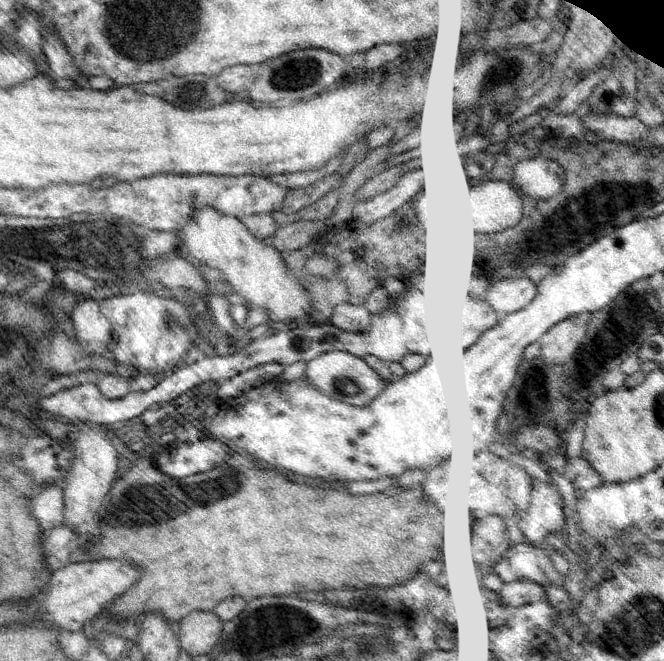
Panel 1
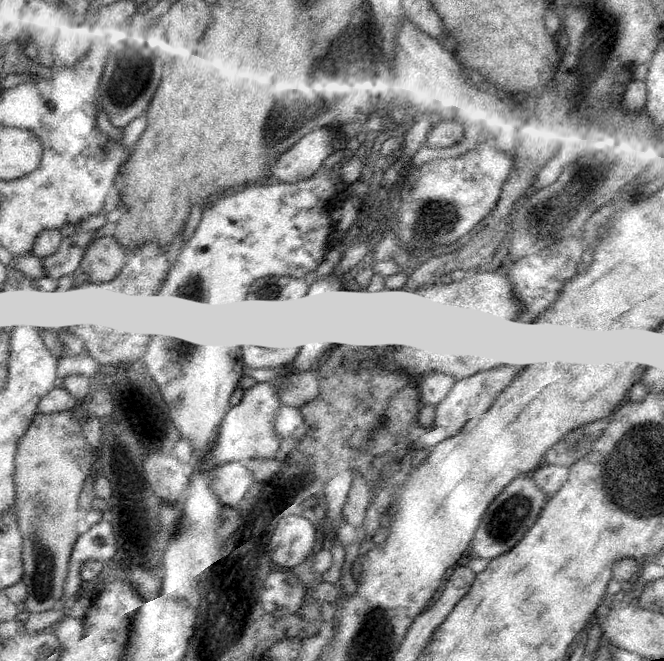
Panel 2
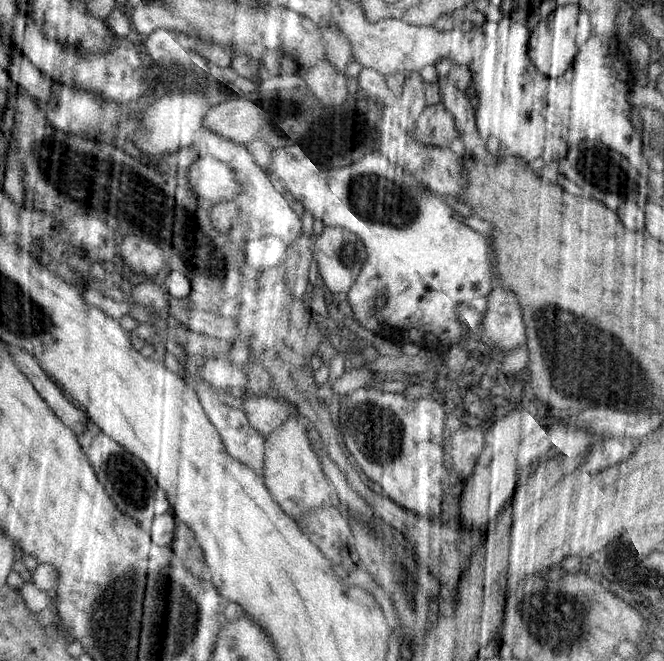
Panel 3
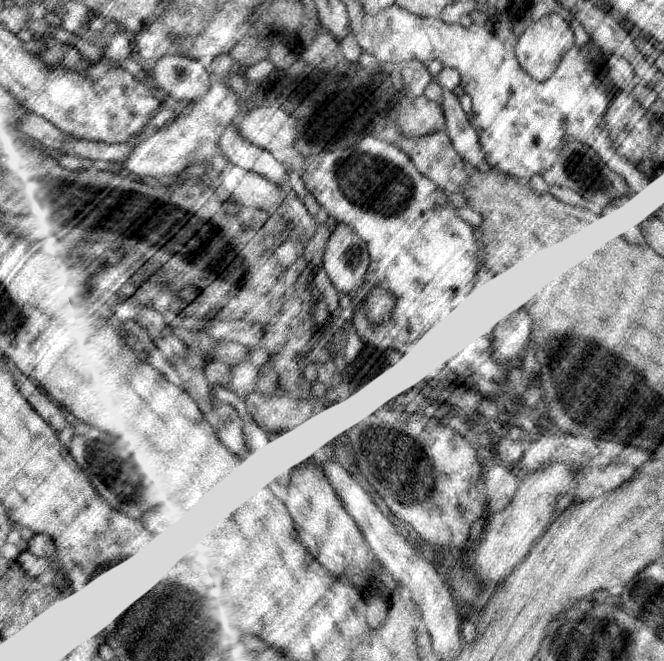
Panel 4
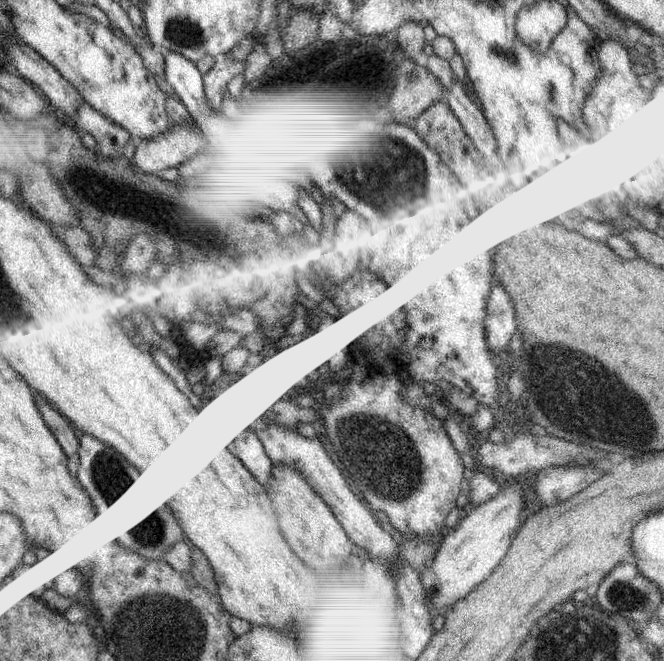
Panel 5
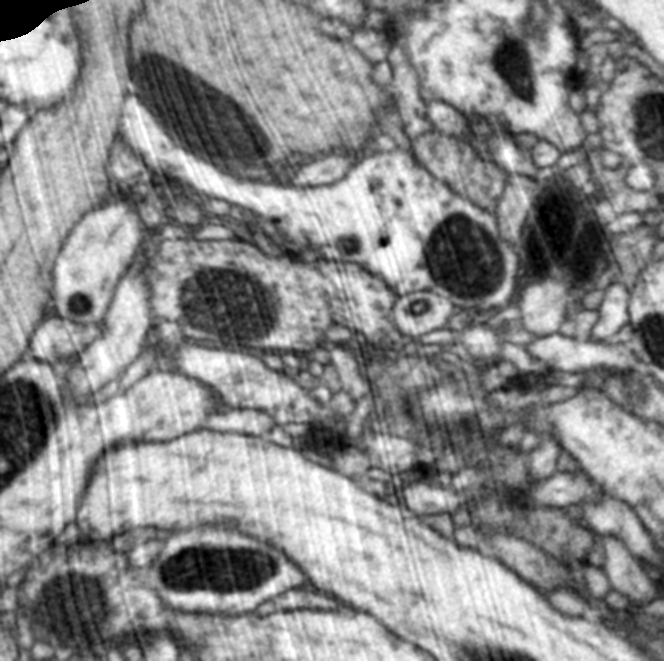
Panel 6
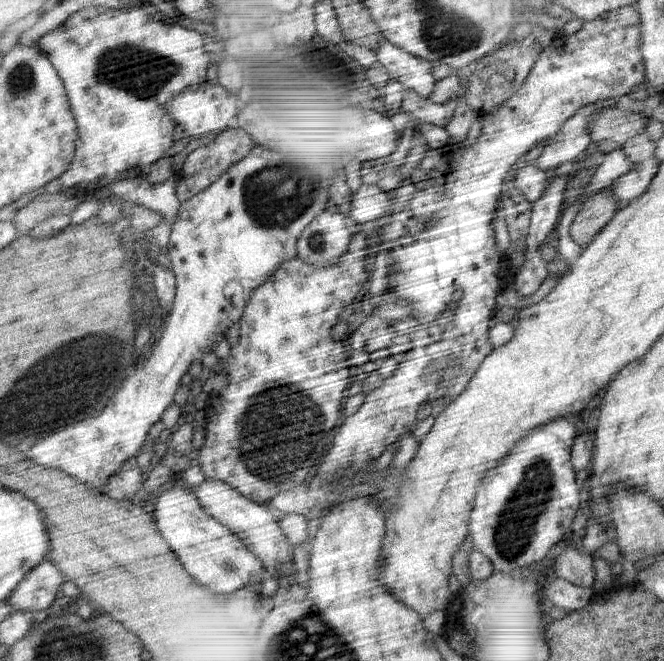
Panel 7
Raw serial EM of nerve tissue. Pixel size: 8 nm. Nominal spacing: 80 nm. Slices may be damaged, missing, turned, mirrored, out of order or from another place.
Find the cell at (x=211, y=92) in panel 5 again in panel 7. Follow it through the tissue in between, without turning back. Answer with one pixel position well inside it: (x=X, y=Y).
(x=415, y=74)

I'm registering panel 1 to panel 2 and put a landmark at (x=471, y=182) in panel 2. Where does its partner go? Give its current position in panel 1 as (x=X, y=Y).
(x=125, y=334)

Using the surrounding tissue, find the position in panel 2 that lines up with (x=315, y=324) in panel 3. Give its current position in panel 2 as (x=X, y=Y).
(x=335, y=354)

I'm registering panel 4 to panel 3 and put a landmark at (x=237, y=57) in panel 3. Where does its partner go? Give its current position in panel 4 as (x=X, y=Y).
(x=229, y=43)

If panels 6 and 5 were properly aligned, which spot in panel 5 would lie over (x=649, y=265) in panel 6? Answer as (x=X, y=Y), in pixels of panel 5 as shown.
(x=263, y=18)

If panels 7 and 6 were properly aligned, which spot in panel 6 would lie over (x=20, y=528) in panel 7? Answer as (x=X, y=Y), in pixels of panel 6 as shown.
(x=55, y=88)

